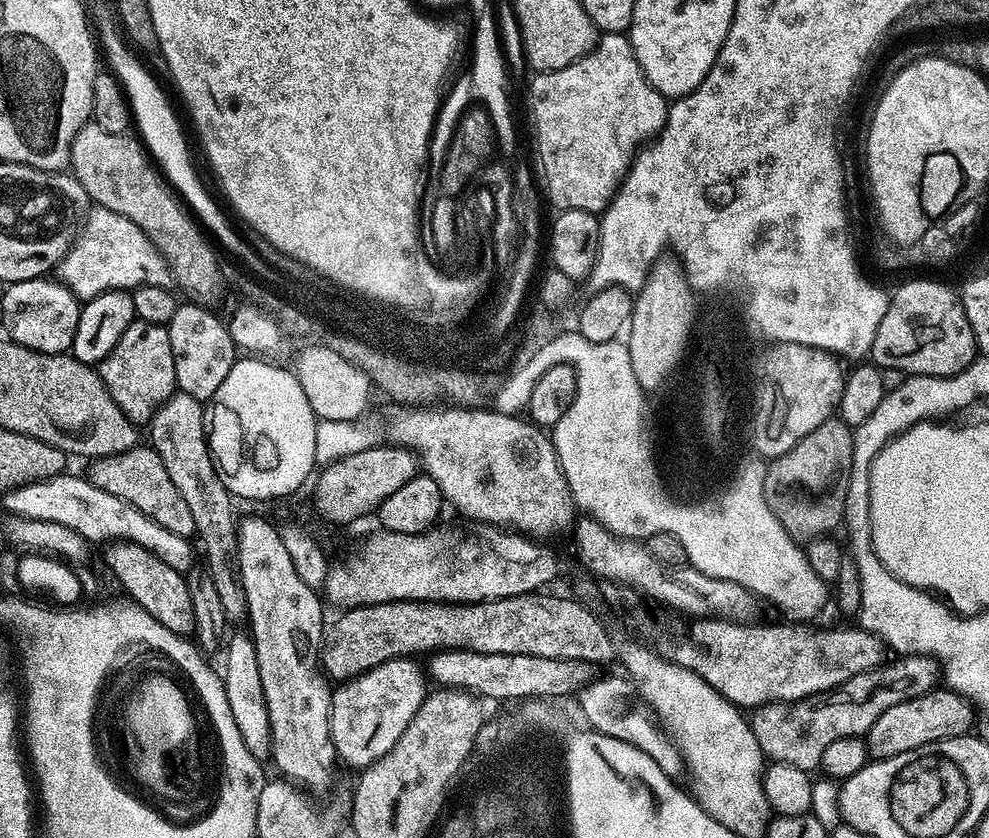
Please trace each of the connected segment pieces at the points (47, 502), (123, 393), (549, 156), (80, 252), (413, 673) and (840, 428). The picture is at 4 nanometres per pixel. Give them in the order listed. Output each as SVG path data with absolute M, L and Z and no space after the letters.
M61 474L16 488L12 492L3 493L4 508L13 512L13 517L22 520L41 520L42 522L56 522L58 526L68 526L74 530L82 539L89 542L104 540L129 540L138 546L146 546L150 554L162 558L166 566L174 566L174 570L188 574L192 568L192 544L193 541L187 536L179 536L166 526L158 526L154 518L142 514L130 502L122 498L114 498L114 494L106 494L106 490L98 490L83 475L68 476Z
M135 319L118 338L114 350L101 360L98 371L110 398L118 402L122 414L137 426L147 425L157 411L177 391L174 374L174 350L170 350L167 327L154 322Z
M606 32L596 44L570 66L553 72L537 72L528 88L528 108L536 131L536 156L544 175L548 200L556 210L586 210L597 214L612 202L620 181L628 175L632 157L649 138L663 128L669 101L644 77L642 66L632 49L631 39L622 32Z
M93 207L72 249L64 255L58 276L62 283L76 295L77 300L87 302L103 292L131 290L142 286L162 286L171 289L174 279L164 256L150 242L150 238L130 218L114 214L109 208Z
M401 658L382 662L382 666L374 666L369 672L363 672L353 680L332 692L332 713L330 714L330 730L332 731L332 745L336 747L337 757L344 760L355 770L369 768L382 754L386 754L402 738L402 730L410 726L414 714L418 714L418 706L422 706L426 695L425 673L416 666L417 661L412 658Z
M833 418L822 422L818 430L810 430L786 454L775 457L767 465L764 474L764 500L770 510L782 522L784 532L797 542L811 542L832 534L836 527L841 527L844 520L844 499L848 493L848 483L852 477L854 462L854 432L843 420Z

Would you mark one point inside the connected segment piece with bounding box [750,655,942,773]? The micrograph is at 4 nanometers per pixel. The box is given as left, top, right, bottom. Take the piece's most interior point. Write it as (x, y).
(796, 733)

